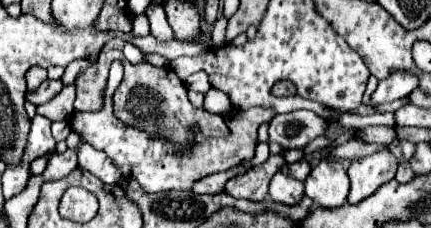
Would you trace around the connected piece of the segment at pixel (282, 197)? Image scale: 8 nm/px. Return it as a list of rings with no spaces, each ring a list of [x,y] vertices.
[[[277,171],[269,183],[269,197],[285,205],[295,205],[303,197],[303,183]]]

